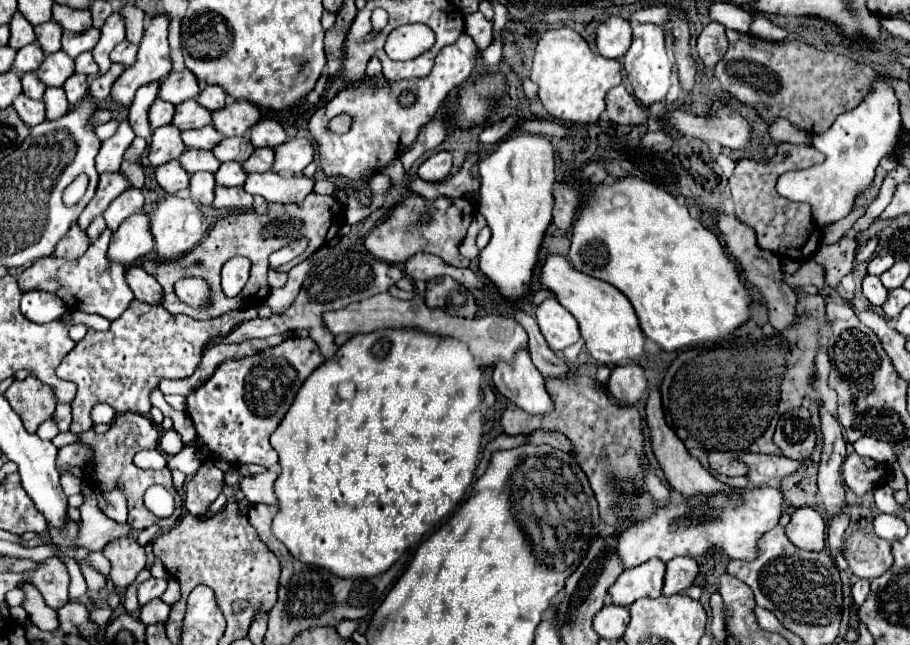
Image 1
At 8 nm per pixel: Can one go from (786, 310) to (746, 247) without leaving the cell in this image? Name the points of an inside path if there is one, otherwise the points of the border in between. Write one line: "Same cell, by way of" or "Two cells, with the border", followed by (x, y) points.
Same cell, by way of (763, 280)

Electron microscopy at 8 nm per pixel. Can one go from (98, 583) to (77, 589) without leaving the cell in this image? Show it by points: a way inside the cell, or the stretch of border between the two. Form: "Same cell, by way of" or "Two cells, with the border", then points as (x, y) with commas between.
Two cells, with the border (77, 561), (86, 580), (88, 590)

